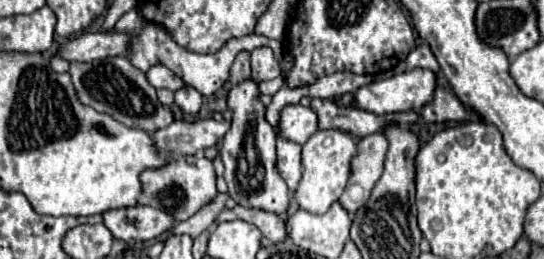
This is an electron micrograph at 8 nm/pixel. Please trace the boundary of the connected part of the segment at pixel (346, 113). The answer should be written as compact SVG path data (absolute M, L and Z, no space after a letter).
M314 98L310 108L318 116L318 130L338 128L338 130L344 130L352 136L368 136L368 134L380 132L382 128L386 128L386 124L392 124L392 122L408 124L408 122L418 120L416 112L374 116L372 112L362 112L360 108L354 108L354 106L338 108L332 100L322 100L322 98Z

